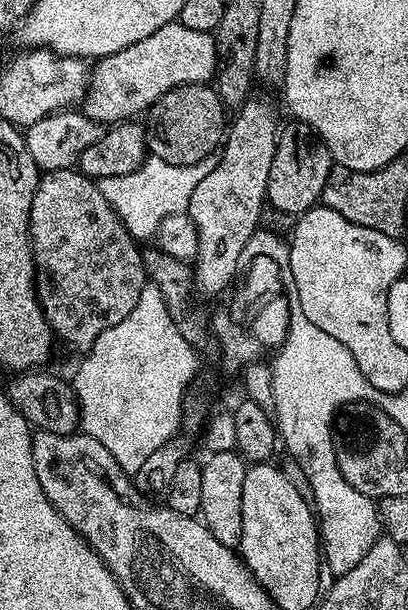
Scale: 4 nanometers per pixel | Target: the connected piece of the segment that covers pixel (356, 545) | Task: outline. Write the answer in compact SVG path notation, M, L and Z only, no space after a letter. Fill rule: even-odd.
M295 295L289 297L289 326L285 338L274 353L277 354L269 370L275 391L272 416L279 441L291 460L303 467L303 475L307 475L307 483L311 483L311 492L315 495L311 508L319 530L323 561L334 578L342 577L371 551L377 538L382 536L383 526L378 502L351 487L339 471L333 446L333 418L342 407L354 401L376 402L379 394L367 383L363 371L359 371L355 355L351 355L339 339L315 327L315 323L303 315L303 307L299 307Z

